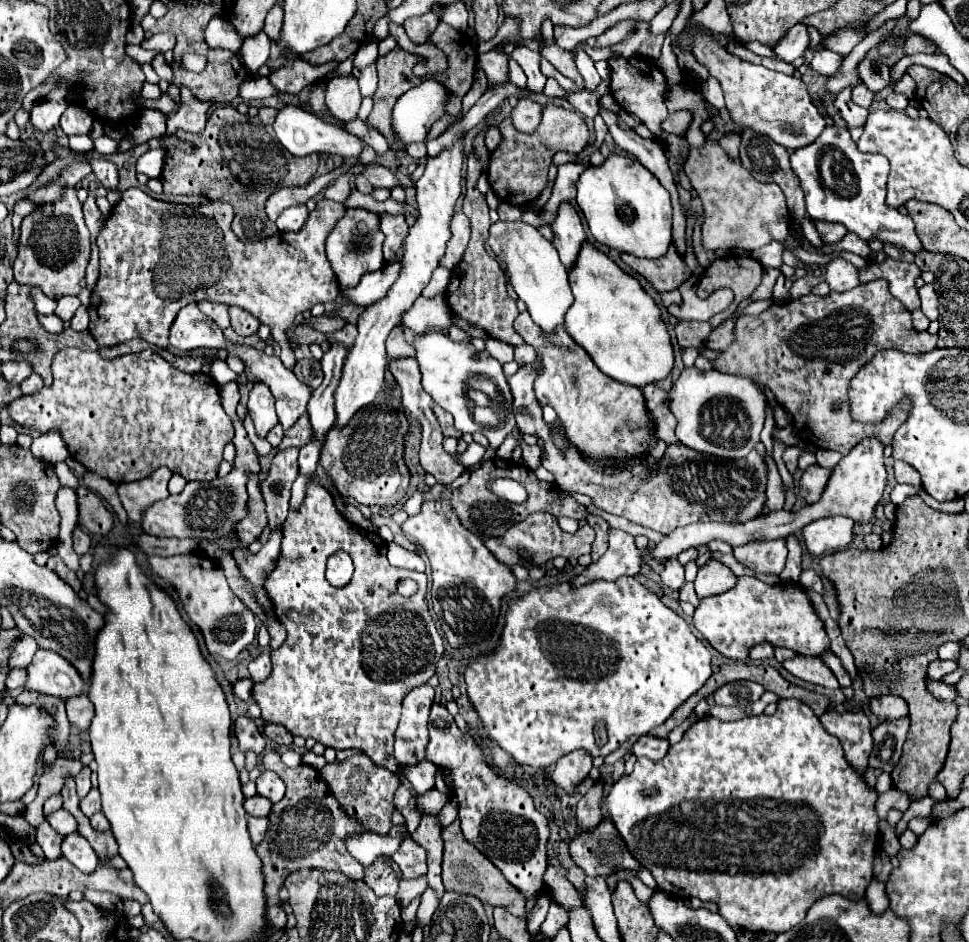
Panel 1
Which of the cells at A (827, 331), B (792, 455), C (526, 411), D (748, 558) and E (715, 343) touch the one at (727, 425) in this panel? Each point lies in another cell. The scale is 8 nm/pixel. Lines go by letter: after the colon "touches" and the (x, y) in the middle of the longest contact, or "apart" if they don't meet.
A: touches (735, 375)
B: apart
C: touches (712, 453)
D: apart
E: apart

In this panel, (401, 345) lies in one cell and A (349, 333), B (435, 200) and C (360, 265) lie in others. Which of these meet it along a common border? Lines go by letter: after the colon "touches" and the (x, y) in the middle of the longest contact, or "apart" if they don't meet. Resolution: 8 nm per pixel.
A: apart
B: touches (385, 342)
C: apart

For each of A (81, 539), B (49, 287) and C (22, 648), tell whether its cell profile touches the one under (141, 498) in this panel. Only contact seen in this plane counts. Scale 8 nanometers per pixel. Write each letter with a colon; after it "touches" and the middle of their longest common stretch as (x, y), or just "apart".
A: apart
B: apart
C: apart

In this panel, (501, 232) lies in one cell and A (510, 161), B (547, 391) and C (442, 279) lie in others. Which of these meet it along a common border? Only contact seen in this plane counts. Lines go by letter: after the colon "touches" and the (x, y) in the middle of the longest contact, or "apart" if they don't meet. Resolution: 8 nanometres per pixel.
A: apart
B: touches (538, 325)
C: apart

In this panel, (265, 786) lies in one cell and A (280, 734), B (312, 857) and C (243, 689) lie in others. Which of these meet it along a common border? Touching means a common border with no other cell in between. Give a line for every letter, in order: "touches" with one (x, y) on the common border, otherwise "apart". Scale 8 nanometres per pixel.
A: apart
B: touches (283, 783)
C: apart

